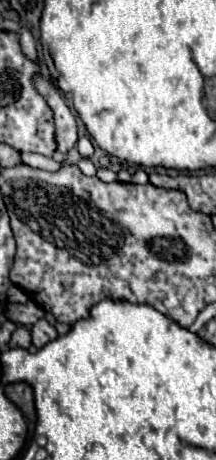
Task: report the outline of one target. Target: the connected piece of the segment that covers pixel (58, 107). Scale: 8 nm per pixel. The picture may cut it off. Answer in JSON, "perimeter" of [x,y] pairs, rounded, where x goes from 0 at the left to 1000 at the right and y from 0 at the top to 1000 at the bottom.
{"perimeter":[[[199,167],[162,172],[171,198],[218,215],[227,233],[255,246],[255,307],[264,307],[264,328],[319,333],[356,315],[356,272],[347,254],[329,250],[301,215],[264,202],[264,193]]]}

